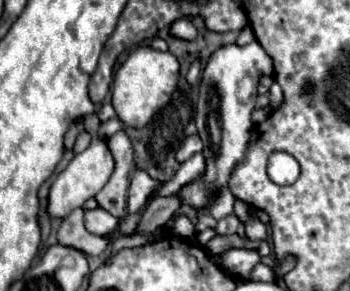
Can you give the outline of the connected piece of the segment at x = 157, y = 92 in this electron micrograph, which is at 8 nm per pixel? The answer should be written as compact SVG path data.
M149 46L135 48L129 58L115 72L113 82L113 108L125 126L143 128L157 110L161 110L179 80L179 62L171 52L159 52Z

